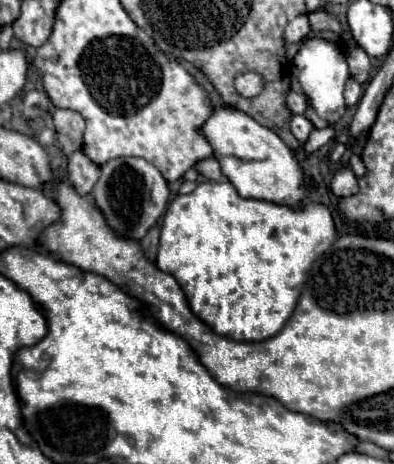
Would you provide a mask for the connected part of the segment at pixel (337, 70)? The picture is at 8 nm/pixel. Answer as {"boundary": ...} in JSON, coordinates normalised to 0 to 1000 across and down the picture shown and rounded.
{"boundary":[[[772,84],[761,114],[746,123],[746,140],[761,153],[756,175],[766,183],[766,196],[787,209],[807,252],[827,256],[832,265],[858,261],[878,235],[873,190],[888,166],[873,110],[822,84]]]}

